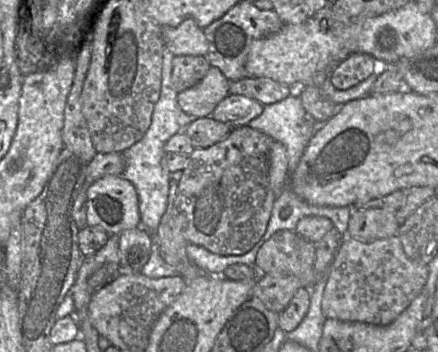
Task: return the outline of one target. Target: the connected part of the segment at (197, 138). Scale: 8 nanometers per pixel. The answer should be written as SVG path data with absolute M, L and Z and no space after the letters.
M207 116L195 118L183 131L188 136L192 146L197 149L218 143L225 139L232 129L228 124Z

